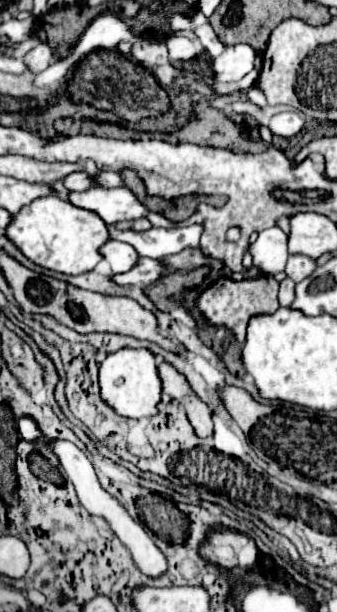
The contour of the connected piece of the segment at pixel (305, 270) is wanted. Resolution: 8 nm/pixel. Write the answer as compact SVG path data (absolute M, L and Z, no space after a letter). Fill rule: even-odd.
M290 255L288 265L286 265L286 275L298 283L298 281L302 281L302 277L308 277L314 269L316 269L316 263L310 257Z

